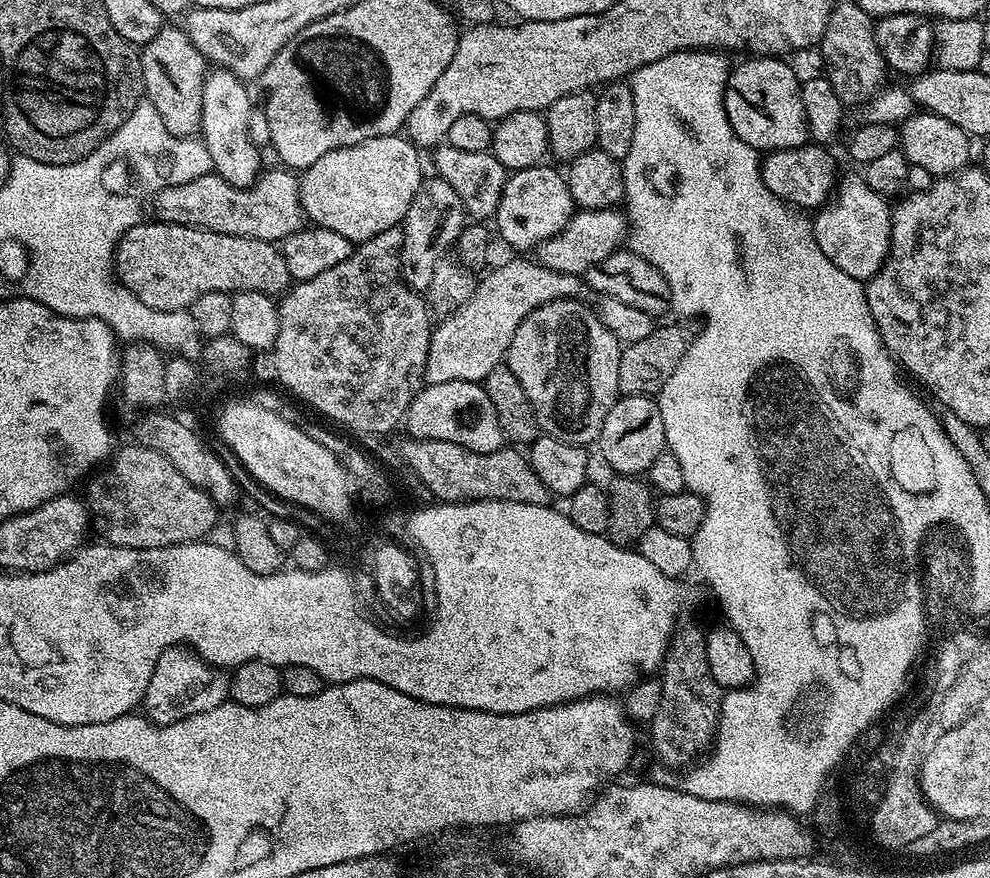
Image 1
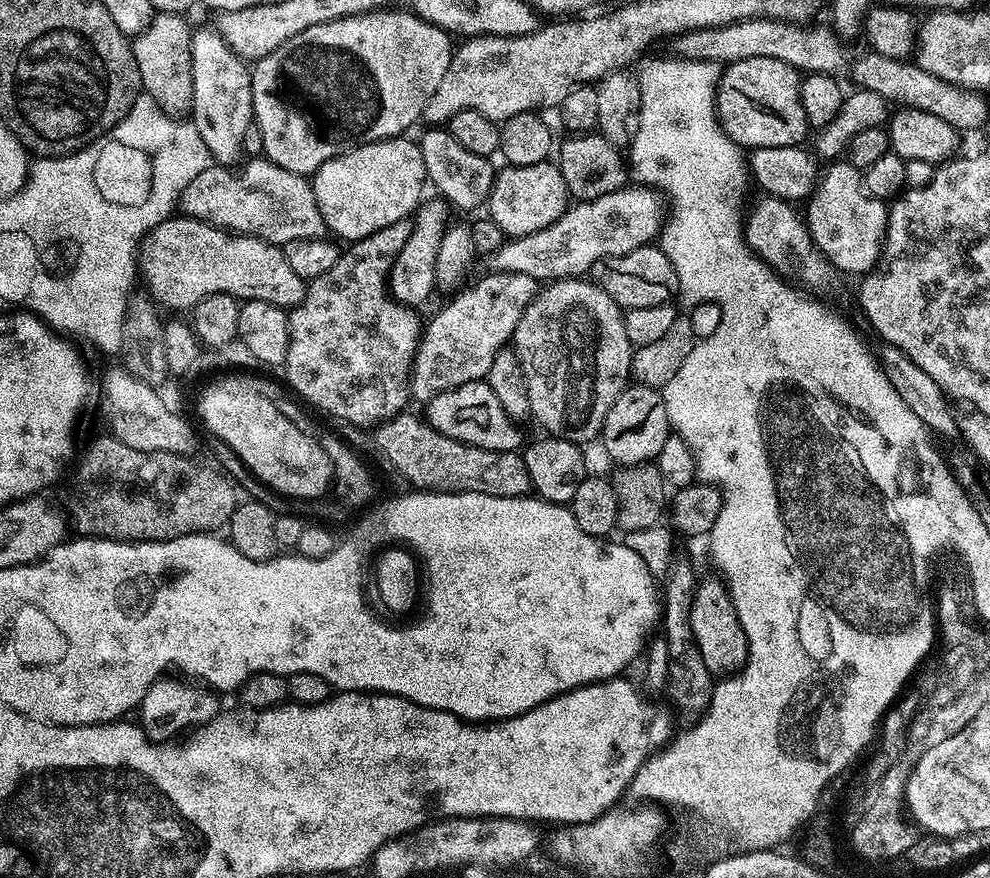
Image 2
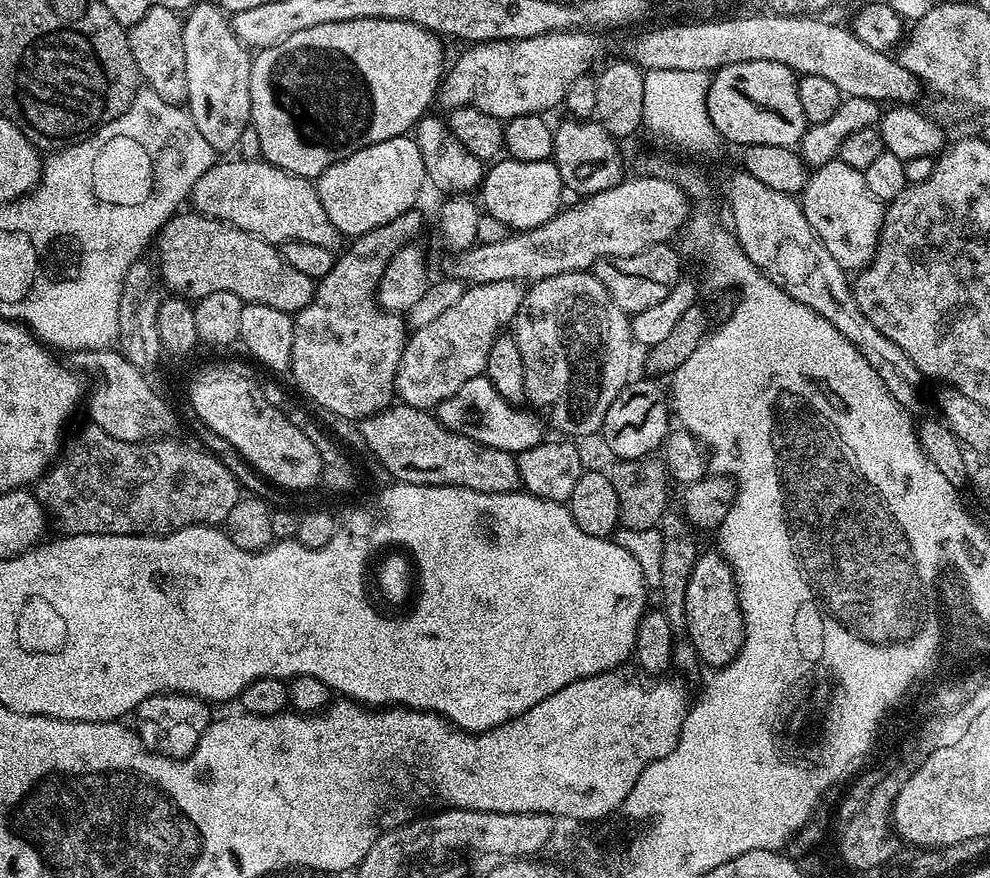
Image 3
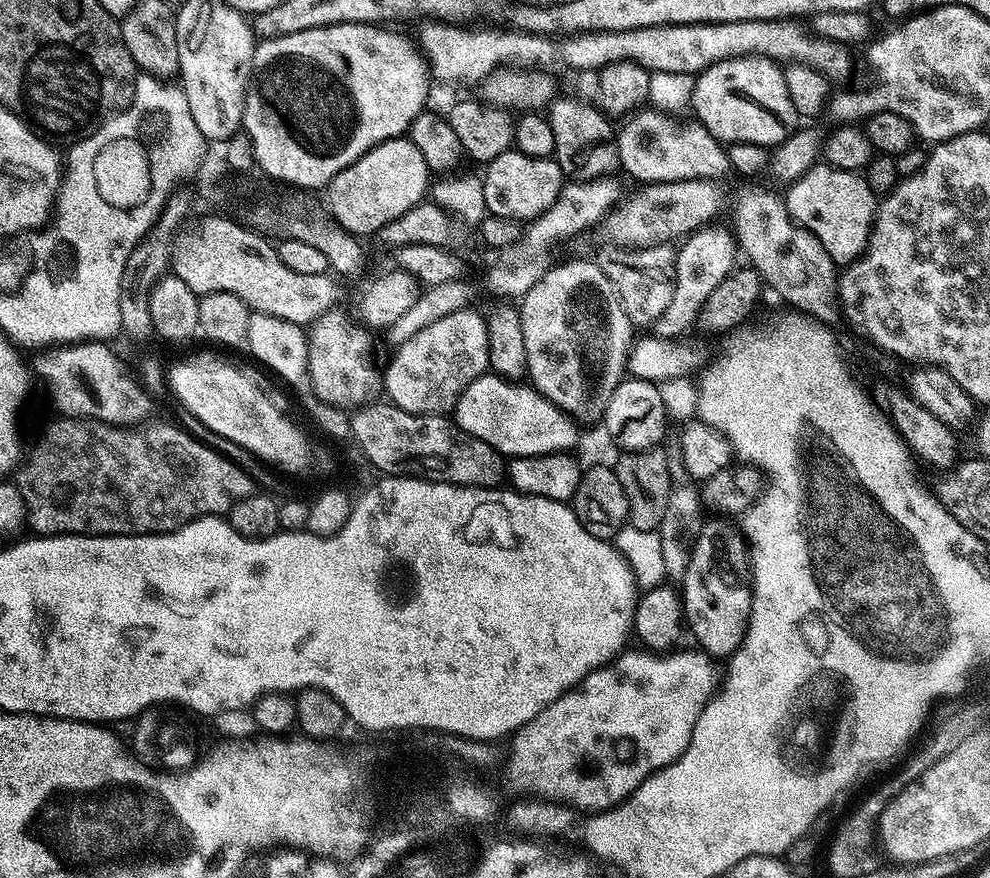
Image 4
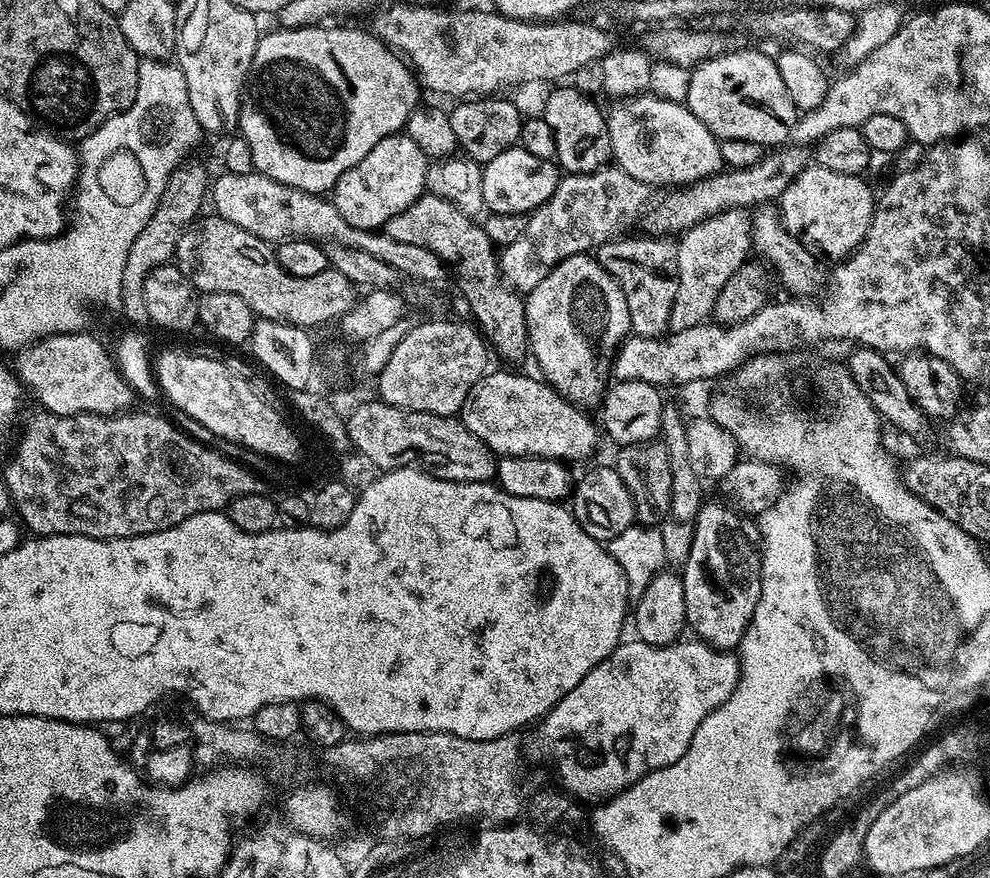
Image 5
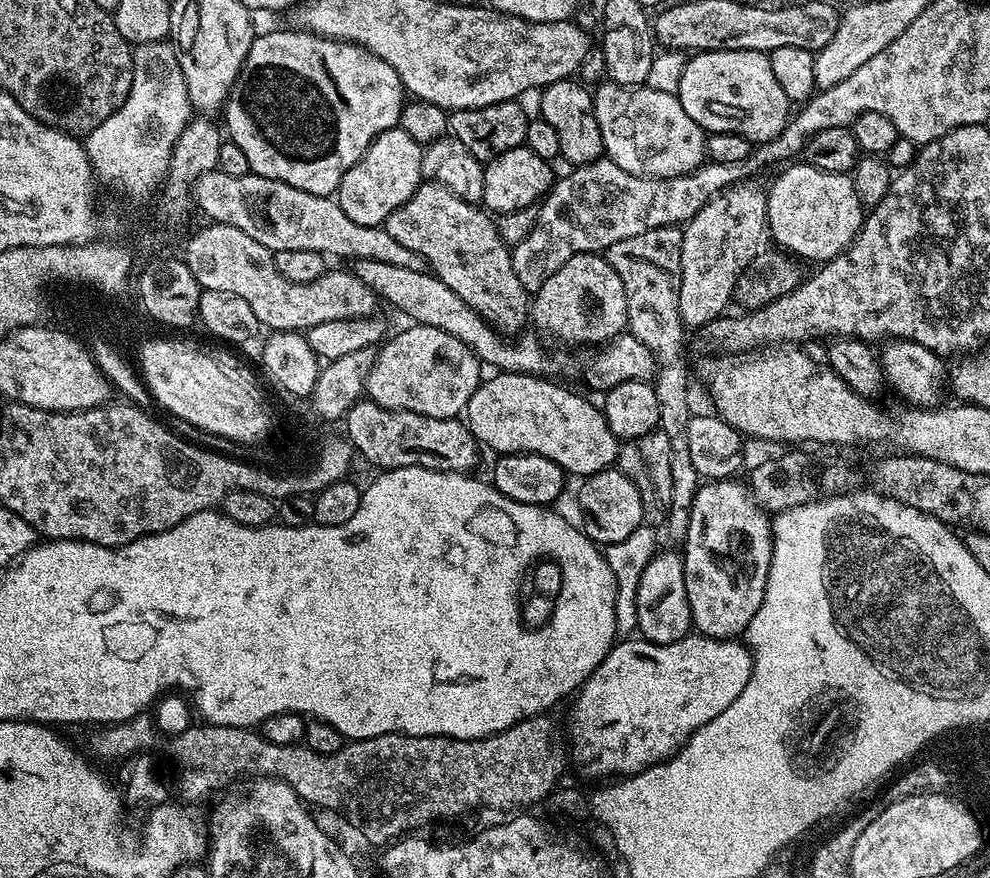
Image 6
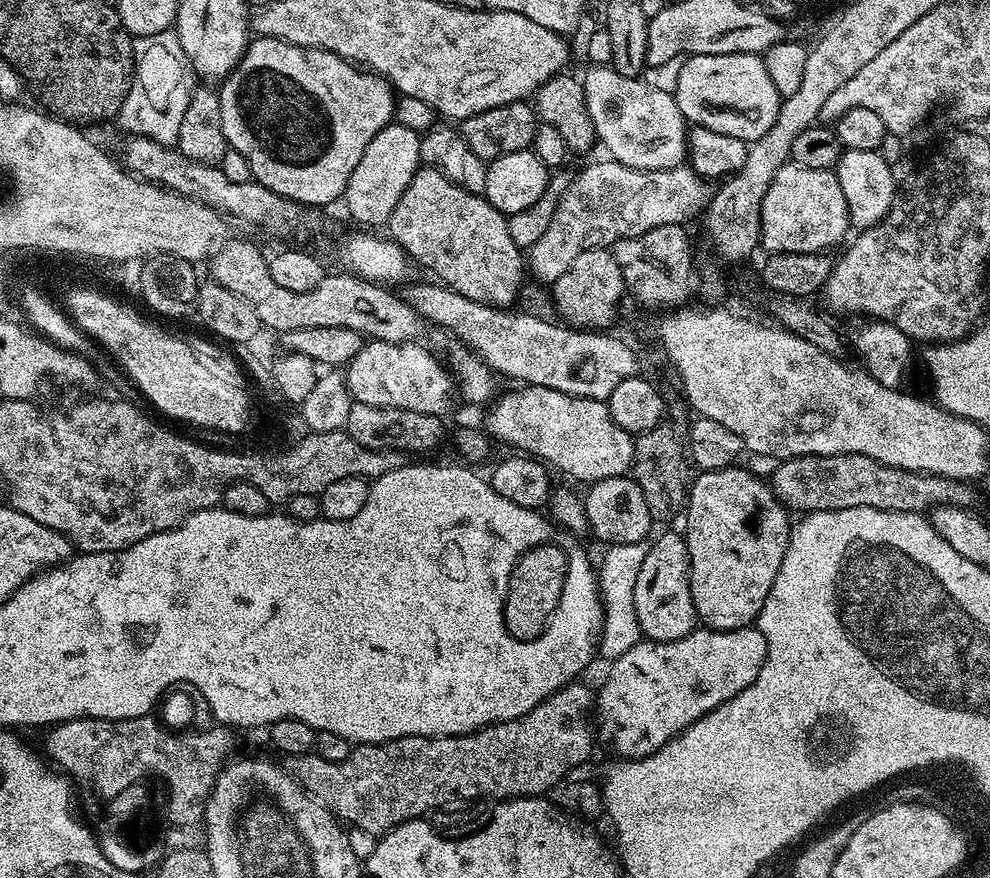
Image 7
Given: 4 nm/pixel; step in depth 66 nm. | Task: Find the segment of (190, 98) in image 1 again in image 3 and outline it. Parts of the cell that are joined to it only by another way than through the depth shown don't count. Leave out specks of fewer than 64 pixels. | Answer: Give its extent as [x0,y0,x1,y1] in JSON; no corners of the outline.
[127,3,188,105]

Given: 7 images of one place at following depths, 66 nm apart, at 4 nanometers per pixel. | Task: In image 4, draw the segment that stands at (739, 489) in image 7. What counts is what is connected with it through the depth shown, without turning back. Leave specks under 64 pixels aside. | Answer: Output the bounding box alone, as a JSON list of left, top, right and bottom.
[682,518,752,658]

